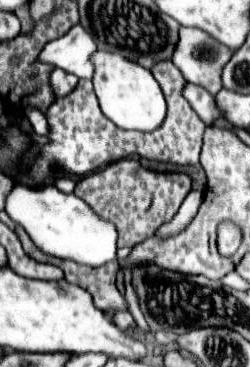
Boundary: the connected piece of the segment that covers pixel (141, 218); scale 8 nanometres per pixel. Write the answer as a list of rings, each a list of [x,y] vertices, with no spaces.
[[[127,158],[127,160],[113,162],[107,168],[93,172],[91,176],[85,176],[75,184],[73,194],[85,200],[91,206],[91,210],[97,212],[103,220],[115,224],[119,232],[119,240],[117,240],[119,248],[123,246],[133,248],[135,244],[151,238],[161,224],[169,222],[177,214],[189,190],[191,190],[191,178],[187,174],[153,172],[143,168],[137,160]]]

